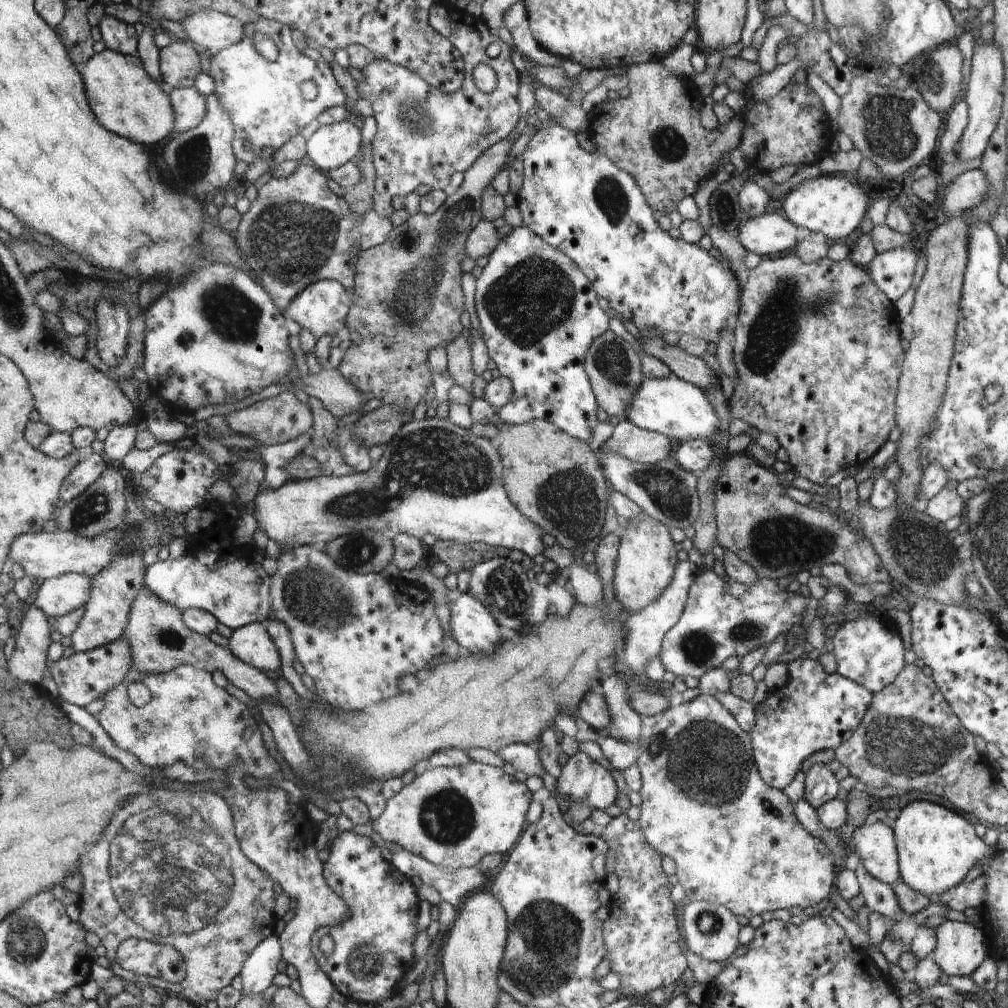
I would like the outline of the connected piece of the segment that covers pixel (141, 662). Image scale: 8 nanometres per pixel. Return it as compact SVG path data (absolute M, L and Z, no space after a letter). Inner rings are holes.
M145 586L134 602L126 638L134 648L135 667L146 674L168 674L183 664L193 664L211 672L222 670L229 681L244 690L257 703L264 700L278 701L274 677L256 667L248 666L229 646L218 646L209 635L192 630L184 620L184 611L176 604L170 604L160 598L150 586Z

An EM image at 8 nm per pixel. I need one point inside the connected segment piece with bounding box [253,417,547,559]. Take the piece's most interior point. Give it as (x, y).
(435, 477)

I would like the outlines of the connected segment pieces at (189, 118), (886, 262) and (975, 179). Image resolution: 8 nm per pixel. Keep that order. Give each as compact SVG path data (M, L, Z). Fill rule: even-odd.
M196 87L175 88L170 94L177 114L175 134L194 130L206 120L208 97L200 94Z
M898 246L886 252L877 253L869 265L875 284L896 302L912 284L916 258L912 254L912 246Z
M980 169L966 171L956 177L945 188L942 209L949 216L961 213L982 204L988 196L988 180Z

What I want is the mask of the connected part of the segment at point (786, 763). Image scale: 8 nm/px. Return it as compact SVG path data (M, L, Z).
M797 658L787 663L788 682L786 686L769 691L768 698L754 707L756 724L752 728L751 741L754 743L755 762L759 773L767 781L768 786L784 790L800 770L802 762L814 754L816 750L836 750L844 742L848 742L851 734L862 724L868 712L870 702L874 701L872 691L866 690L859 683L836 673L828 674L818 659Z

